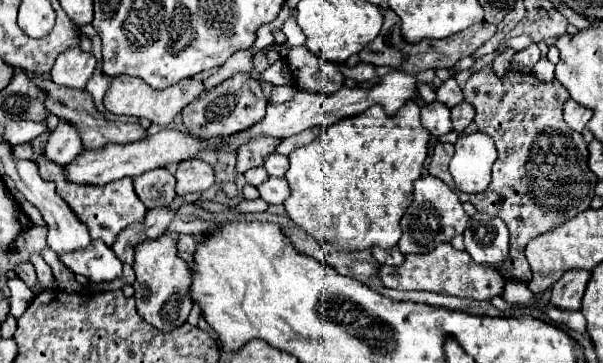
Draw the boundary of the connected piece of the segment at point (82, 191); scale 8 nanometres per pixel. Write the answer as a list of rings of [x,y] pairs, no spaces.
[[[38,158],[38,170],[40,170],[40,176],[44,180],[52,180],[56,182],[56,192],[60,194],[60,198],[70,206],[70,210],[74,210],[76,218],[88,228],[90,232],[90,238],[98,238],[102,240],[106,246],[112,246],[116,236],[120,234],[120,230],[124,230],[126,226],[134,224],[134,222],[142,222],[144,220],[144,214],[146,214],[146,206],[140,202],[140,198],[136,196],[134,192],[134,186],[132,186],[132,180],[130,178],[122,178],[122,180],[116,180],[108,186],[78,186],[78,184],[70,184],[66,178],[64,178],[64,172],[62,172],[62,166],[58,164],[52,164],[50,160],[46,158]]]

